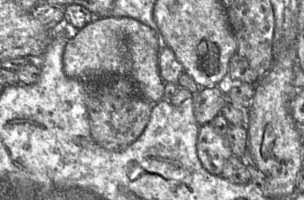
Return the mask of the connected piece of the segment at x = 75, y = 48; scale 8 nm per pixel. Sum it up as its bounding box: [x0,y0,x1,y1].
[63,16,165,104]

